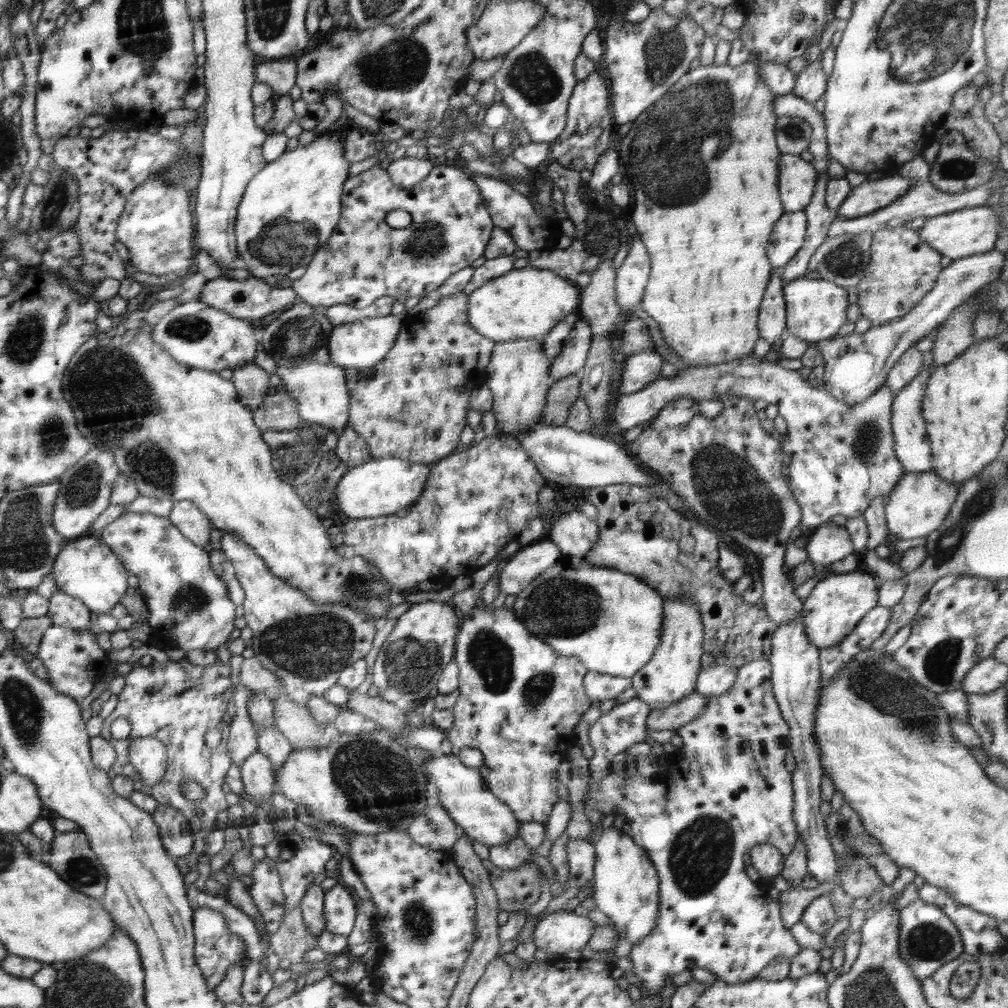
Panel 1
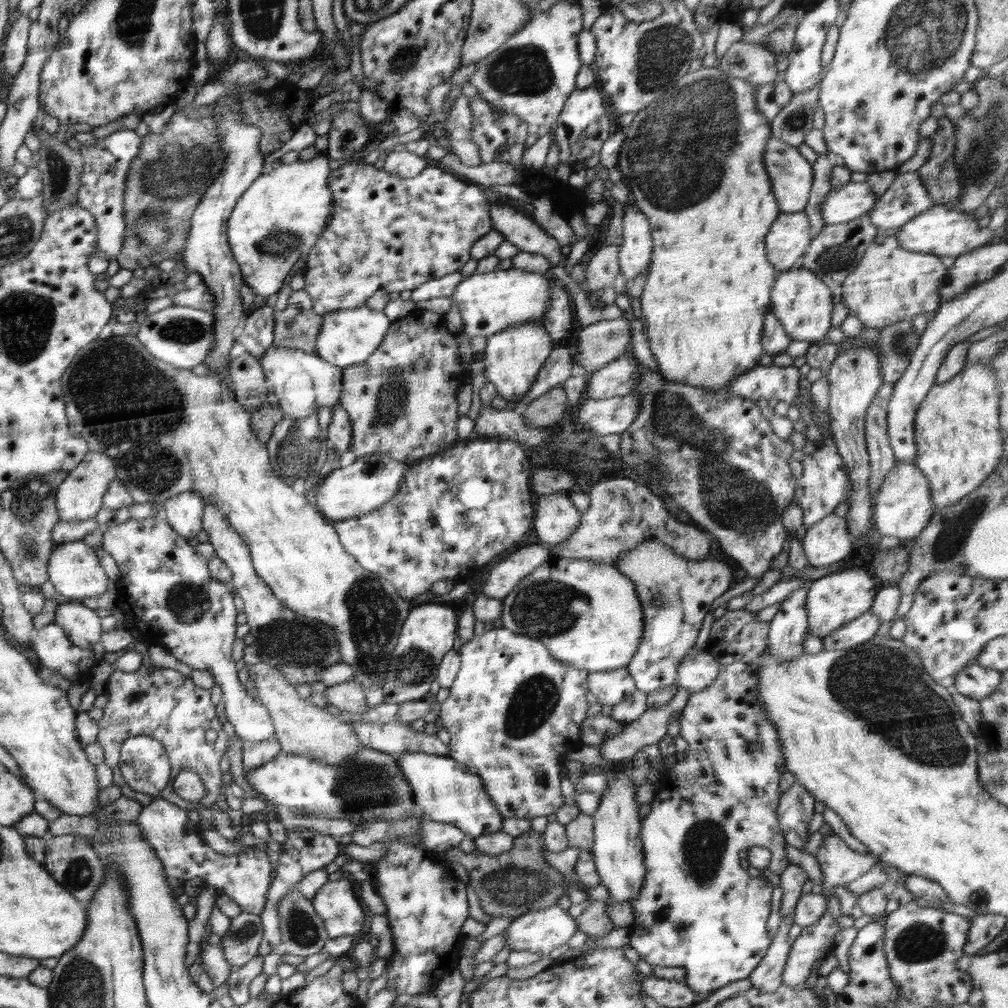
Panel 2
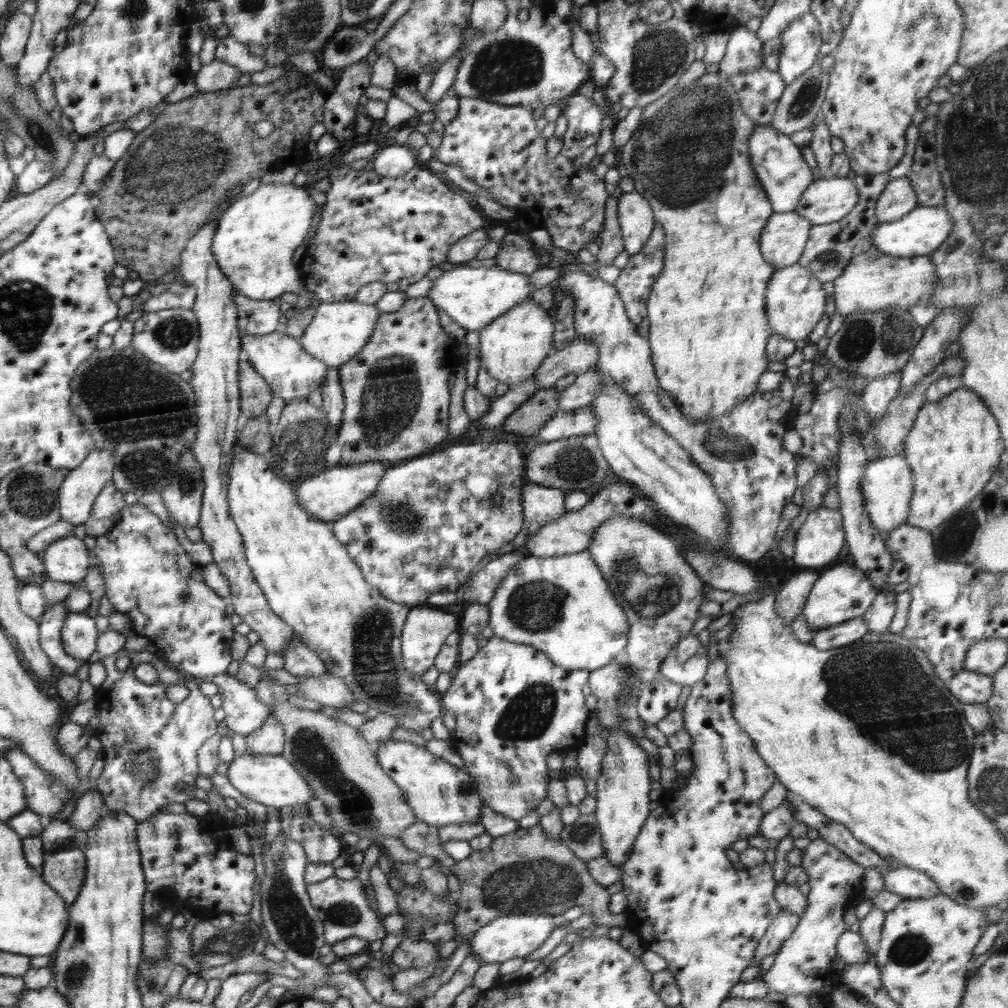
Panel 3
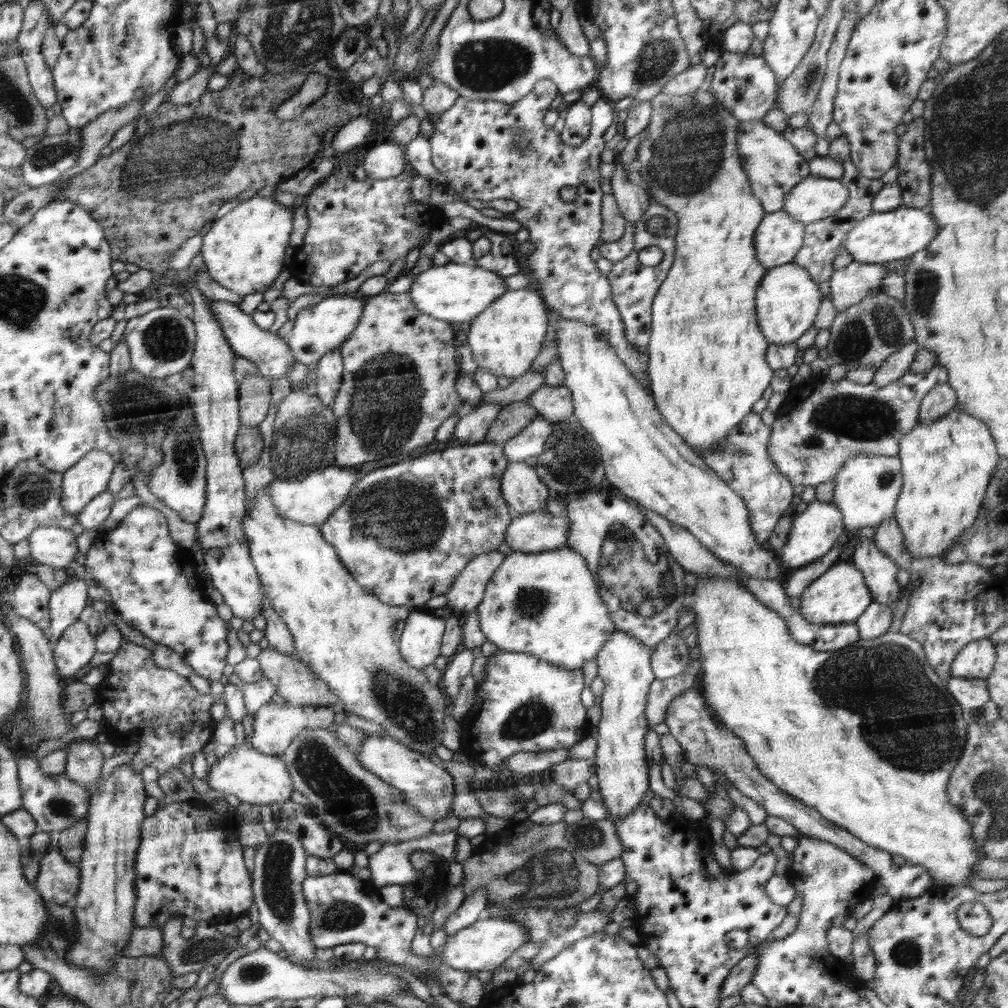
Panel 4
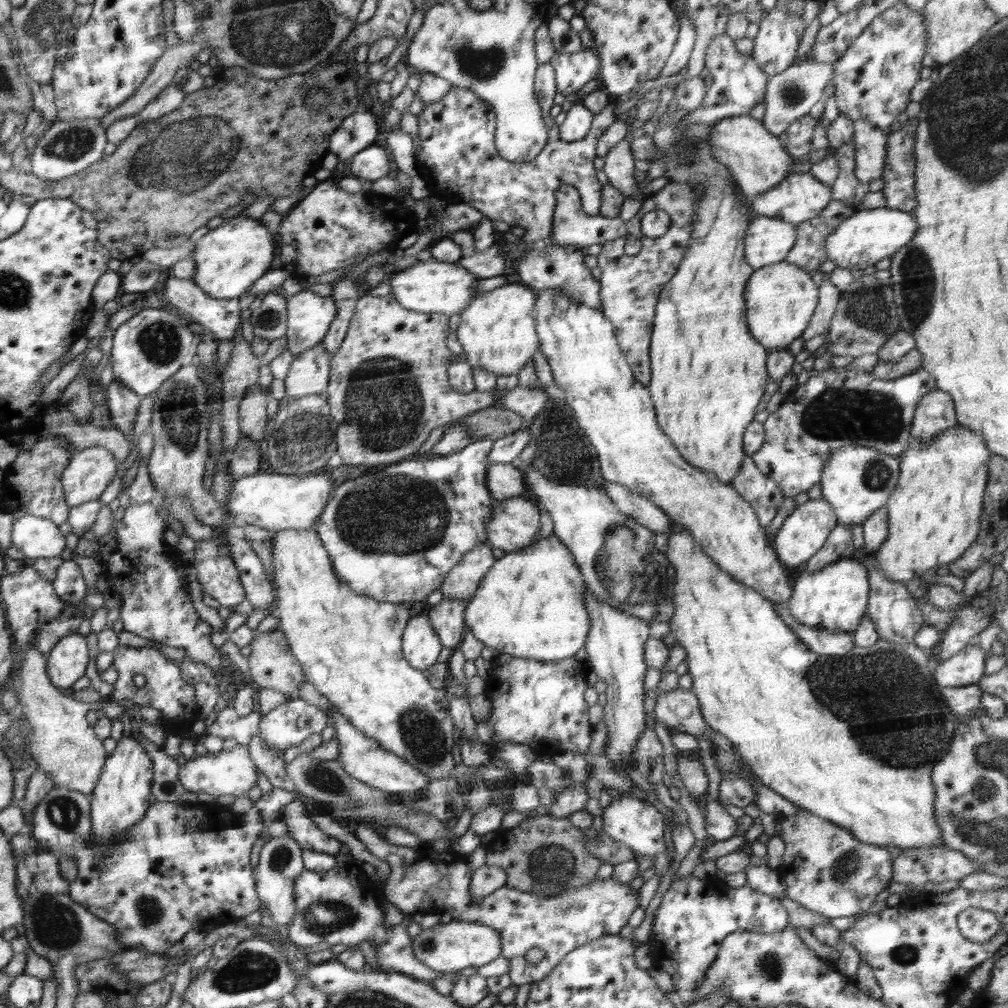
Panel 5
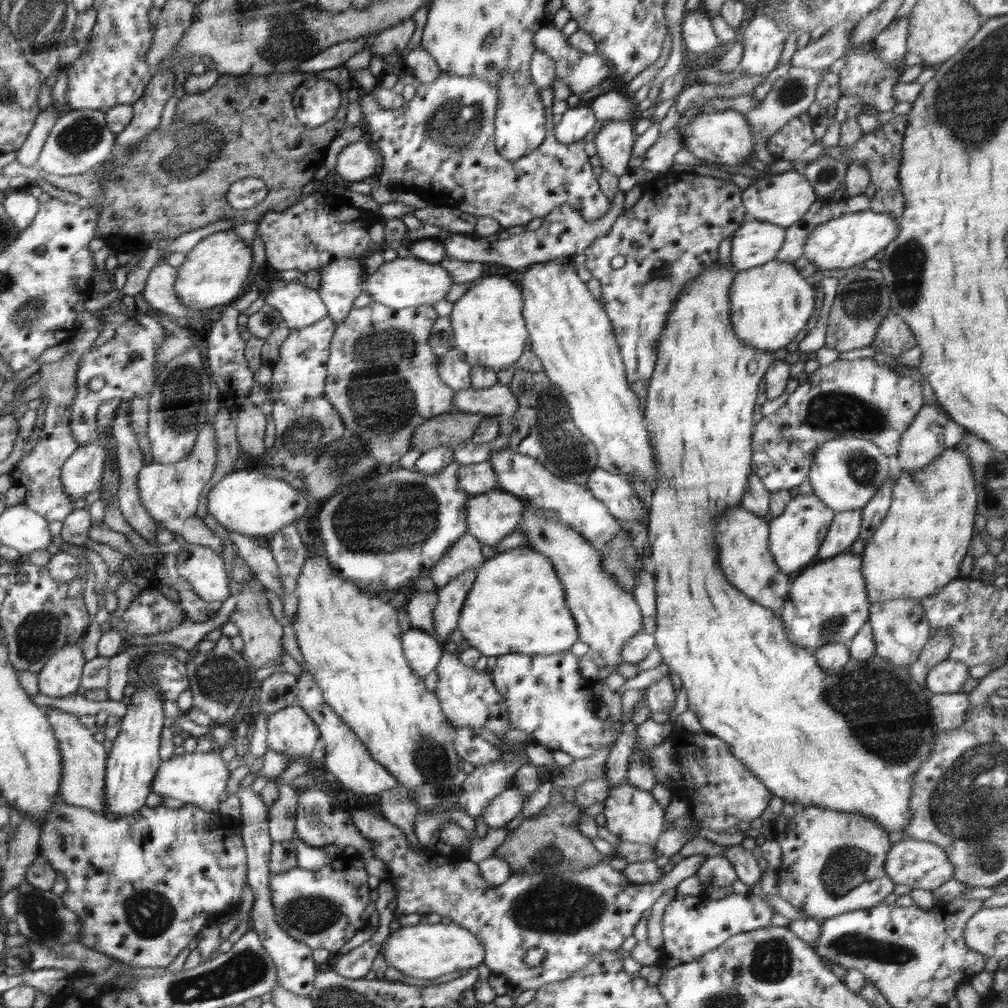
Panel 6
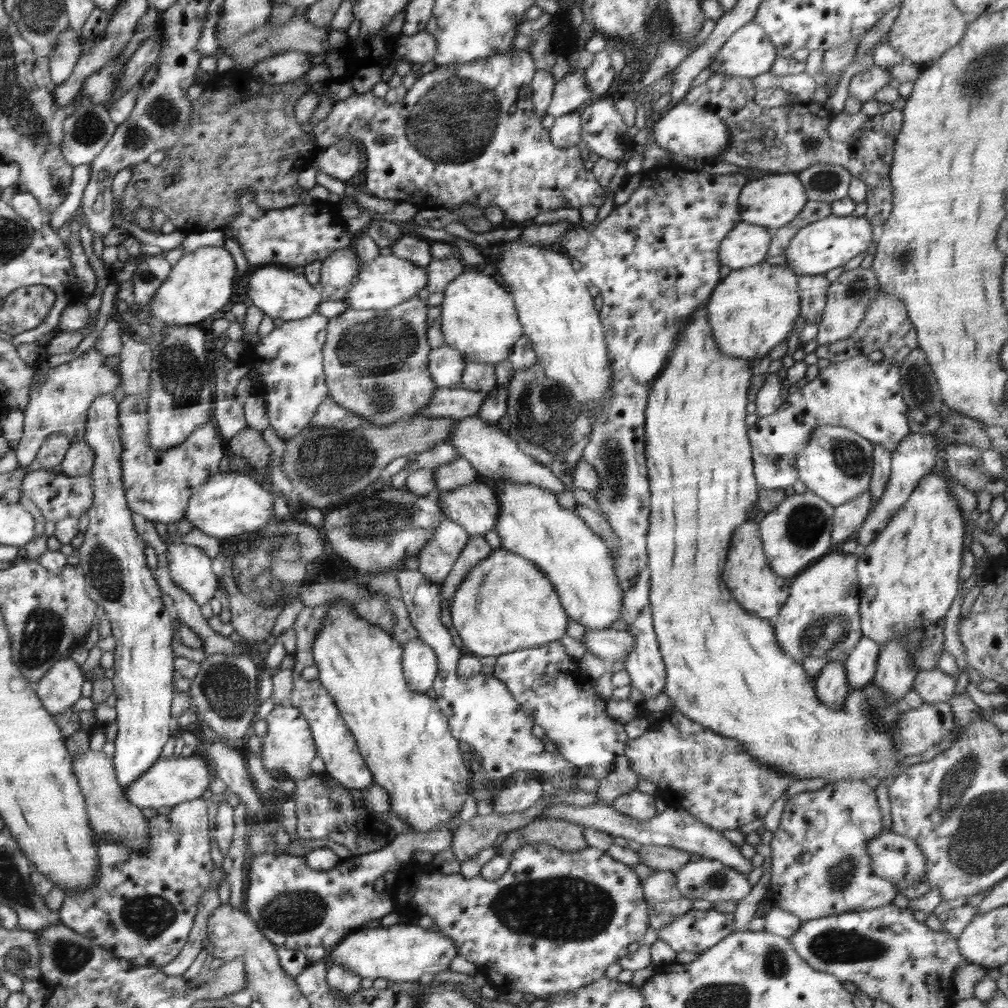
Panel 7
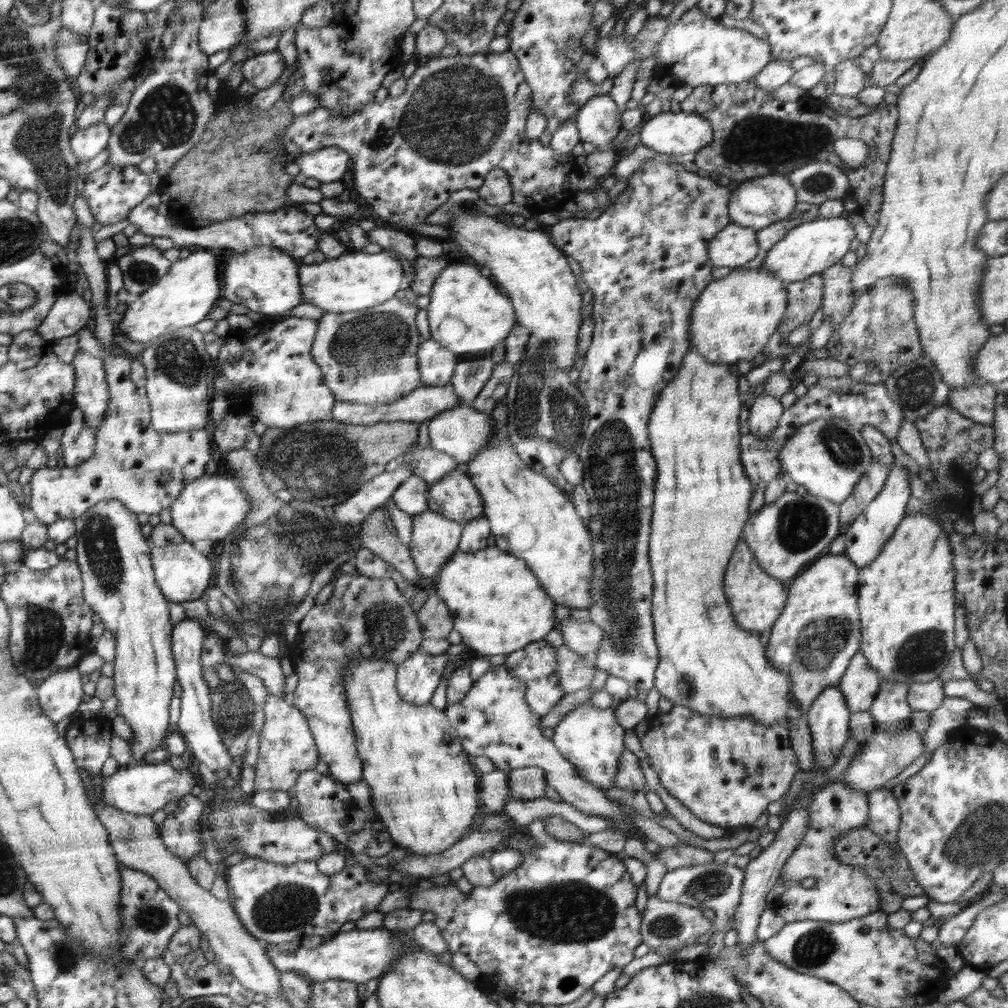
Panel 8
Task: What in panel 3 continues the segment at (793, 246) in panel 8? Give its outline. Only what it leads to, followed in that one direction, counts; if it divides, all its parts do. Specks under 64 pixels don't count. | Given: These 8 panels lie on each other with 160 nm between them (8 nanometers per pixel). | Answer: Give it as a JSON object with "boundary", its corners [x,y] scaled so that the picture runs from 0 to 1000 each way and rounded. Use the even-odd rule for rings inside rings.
{"boundary":[[[911,203],[907,208],[900,210],[894,217],[880,221],[872,221],[862,232],[865,245],[871,246],[875,252],[885,254],[906,255],[920,253],[930,247],[938,235],[942,232],[943,224],[942,213],[936,204],[924,205]]]}

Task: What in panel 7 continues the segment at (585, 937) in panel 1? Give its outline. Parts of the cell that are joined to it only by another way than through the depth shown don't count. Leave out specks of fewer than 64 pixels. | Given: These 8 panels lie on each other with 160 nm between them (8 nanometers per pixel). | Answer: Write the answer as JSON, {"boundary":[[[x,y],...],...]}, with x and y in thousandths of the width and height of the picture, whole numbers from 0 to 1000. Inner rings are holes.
{"boundary":[[[397,915],[386,920],[374,919],[352,923],[334,938],[325,941],[319,954],[336,956],[357,970],[383,970],[388,974],[415,974],[424,968],[431,968],[445,960],[446,954],[454,948],[453,938],[438,925],[426,921]]]}

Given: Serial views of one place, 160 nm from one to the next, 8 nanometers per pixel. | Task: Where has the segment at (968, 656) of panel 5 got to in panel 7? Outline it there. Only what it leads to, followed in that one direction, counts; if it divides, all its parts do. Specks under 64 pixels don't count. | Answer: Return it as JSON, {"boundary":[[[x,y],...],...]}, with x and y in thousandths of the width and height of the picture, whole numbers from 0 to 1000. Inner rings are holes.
{"boundary":[[[933,664],[915,665],[909,670],[906,684],[921,698],[939,696],[947,687],[949,674]]]}

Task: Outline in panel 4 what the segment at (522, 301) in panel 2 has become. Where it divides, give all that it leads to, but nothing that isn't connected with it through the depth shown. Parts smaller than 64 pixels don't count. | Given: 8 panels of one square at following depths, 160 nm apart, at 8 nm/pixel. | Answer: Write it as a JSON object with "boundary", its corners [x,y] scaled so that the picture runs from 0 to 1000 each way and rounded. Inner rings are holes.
{"boundary":[[[445,260],[440,263],[431,263],[414,272],[404,292],[407,293],[407,299],[411,301],[411,304],[425,313],[447,321],[457,321],[467,320],[480,306],[502,290],[504,287],[500,283],[499,275],[495,272],[467,261]]]}

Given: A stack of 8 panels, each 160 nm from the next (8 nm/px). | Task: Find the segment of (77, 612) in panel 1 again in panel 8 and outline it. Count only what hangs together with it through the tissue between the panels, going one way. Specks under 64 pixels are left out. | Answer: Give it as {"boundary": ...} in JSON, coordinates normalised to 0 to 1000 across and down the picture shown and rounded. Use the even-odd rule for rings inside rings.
{"boundary":[[[75,661],[50,670],[36,681],[41,702],[53,716],[63,719],[62,712],[69,710],[81,698],[81,673]]]}

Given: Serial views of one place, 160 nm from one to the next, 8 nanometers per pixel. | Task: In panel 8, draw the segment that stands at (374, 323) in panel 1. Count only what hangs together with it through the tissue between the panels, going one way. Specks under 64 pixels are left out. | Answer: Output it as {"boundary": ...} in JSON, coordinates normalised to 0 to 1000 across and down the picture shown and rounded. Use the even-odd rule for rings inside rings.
{"boundary":[[[260,243],[237,251],[227,248],[220,267],[220,295],[233,302],[242,303],[252,310],[267,313],[283,313],[286,309],[302,301],[298,291],[297,259],[280,247]]]}

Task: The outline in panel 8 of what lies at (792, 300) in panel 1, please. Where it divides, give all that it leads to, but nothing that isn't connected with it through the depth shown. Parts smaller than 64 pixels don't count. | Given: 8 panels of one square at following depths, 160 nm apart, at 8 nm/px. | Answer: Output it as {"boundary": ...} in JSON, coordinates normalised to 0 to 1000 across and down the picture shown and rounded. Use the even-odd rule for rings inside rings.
{"boundary":[[[755,265],[752,267],[731,267],[723,273],[706,279],[692,294],[690,302],[687,305],[685,314],[684,341],[702,359],[712,361],[730,361],[735,357],[746,358],[753,350],[757,349],[762,336],[768,331],[774,316],[782,302],[781,282],[771,274]]]}

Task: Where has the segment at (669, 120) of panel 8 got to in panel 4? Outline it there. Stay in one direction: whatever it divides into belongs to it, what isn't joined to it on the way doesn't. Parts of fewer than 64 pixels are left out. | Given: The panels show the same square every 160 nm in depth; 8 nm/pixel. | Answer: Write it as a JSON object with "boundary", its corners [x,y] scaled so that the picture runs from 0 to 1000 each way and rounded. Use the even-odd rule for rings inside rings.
{"boundary":[[[744,118],[735,120],[733,124],[732,152],[745,185],[745,191],[752,195],[761,211],[772,210],[777,205],[780,191],[802,176],[803,161],[792,153],[790,147],[776,135],[776,132],[770,131],[758,120]]]}

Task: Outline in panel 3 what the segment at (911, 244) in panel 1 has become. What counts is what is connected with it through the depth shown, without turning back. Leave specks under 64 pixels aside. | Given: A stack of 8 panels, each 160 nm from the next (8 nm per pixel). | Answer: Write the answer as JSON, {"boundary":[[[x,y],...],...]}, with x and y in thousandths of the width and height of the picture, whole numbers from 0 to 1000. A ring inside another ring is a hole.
{"boundary":[[[863,245],[861,249],[847,253],[835,272],[826,278],[830,312],[839,313],[849,309],[871,310],[886,304],[893,305],[896,309],[909,303],[924,304],[929,277],[921,253],[885,254]]]}

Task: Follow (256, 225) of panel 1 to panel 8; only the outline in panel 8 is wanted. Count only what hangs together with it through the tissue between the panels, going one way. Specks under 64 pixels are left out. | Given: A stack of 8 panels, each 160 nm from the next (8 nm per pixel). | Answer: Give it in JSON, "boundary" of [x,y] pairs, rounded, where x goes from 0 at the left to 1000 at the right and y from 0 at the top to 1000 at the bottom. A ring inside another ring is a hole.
{"boundary":[[[193,246],[187,255],[171,260],[167,272],[152,282],[147,289],[127,302],[120,318],[119,331],[131,339],[149,340],[151,336],[173,329],[183,323],[192,323],[206,313],[212,300],[218,296],[218,260],[209,247]]]}

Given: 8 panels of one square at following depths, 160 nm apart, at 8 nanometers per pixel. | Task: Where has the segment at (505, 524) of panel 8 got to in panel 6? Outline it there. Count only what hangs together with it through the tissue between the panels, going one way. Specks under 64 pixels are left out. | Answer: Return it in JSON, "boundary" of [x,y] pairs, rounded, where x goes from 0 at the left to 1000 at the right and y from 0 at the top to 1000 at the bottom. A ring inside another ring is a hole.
{"boundary":[[[521,497],[518,516],[514,529],[522,529],[524,538],[520,542],[544,553],[554,574],[561,585],[561,598],[573,620],[574,635],[583,639],[584,649],[593,647],[599,652],[601,662],[605,663],[618,657],[616,643],[621,637],[637,627],[638,618],[636,603],[628,591],[613,580],[611,573],[603,571],[597,563],[597,552],[593,545],[585,540],[577,530],[573,530],[563,520],[556,520],[545,509],[532,511],[532,504]]]}

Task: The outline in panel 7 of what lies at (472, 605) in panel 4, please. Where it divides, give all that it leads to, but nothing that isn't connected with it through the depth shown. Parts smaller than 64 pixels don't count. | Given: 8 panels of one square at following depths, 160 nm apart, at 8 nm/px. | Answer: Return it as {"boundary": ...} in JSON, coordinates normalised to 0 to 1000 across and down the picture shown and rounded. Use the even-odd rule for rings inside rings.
{"boundary":[[[438,515],[429,534],[415,550],[415,566],[428,578],[438,578],[448,565],[466,531],[445,515]]]}

